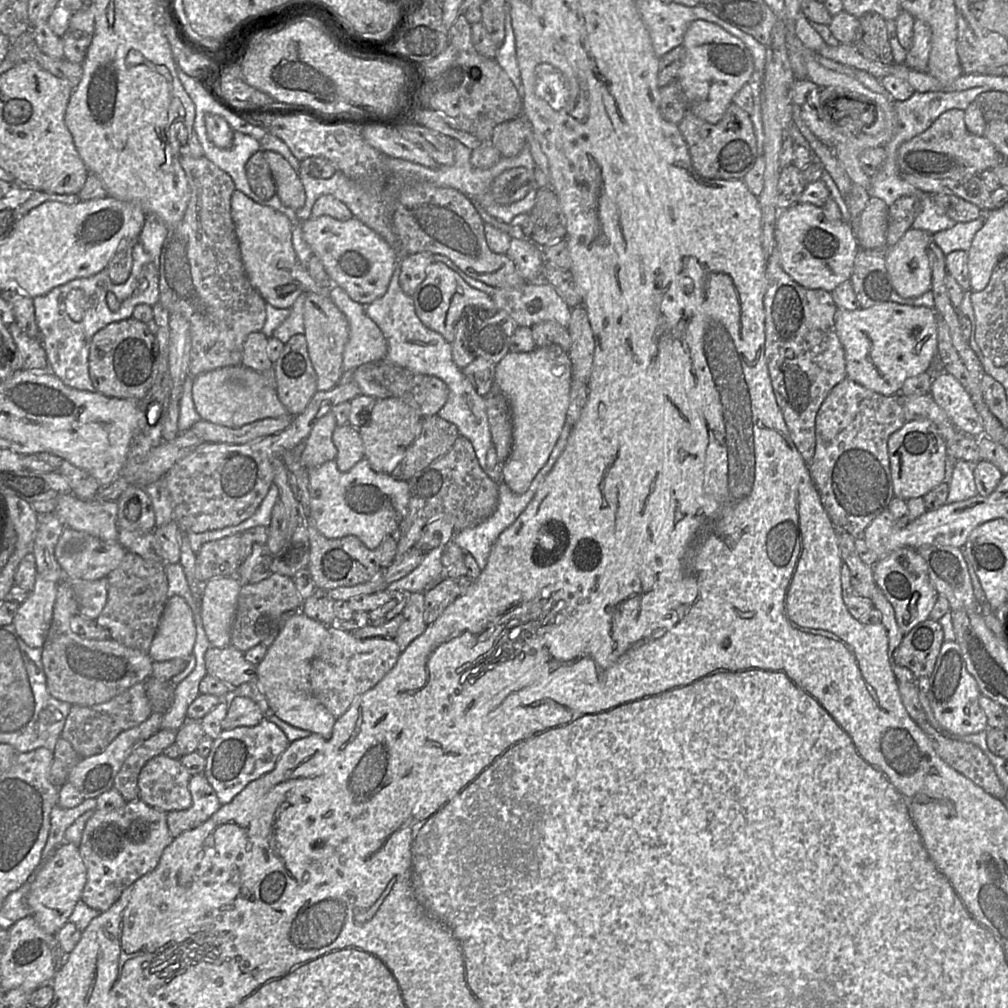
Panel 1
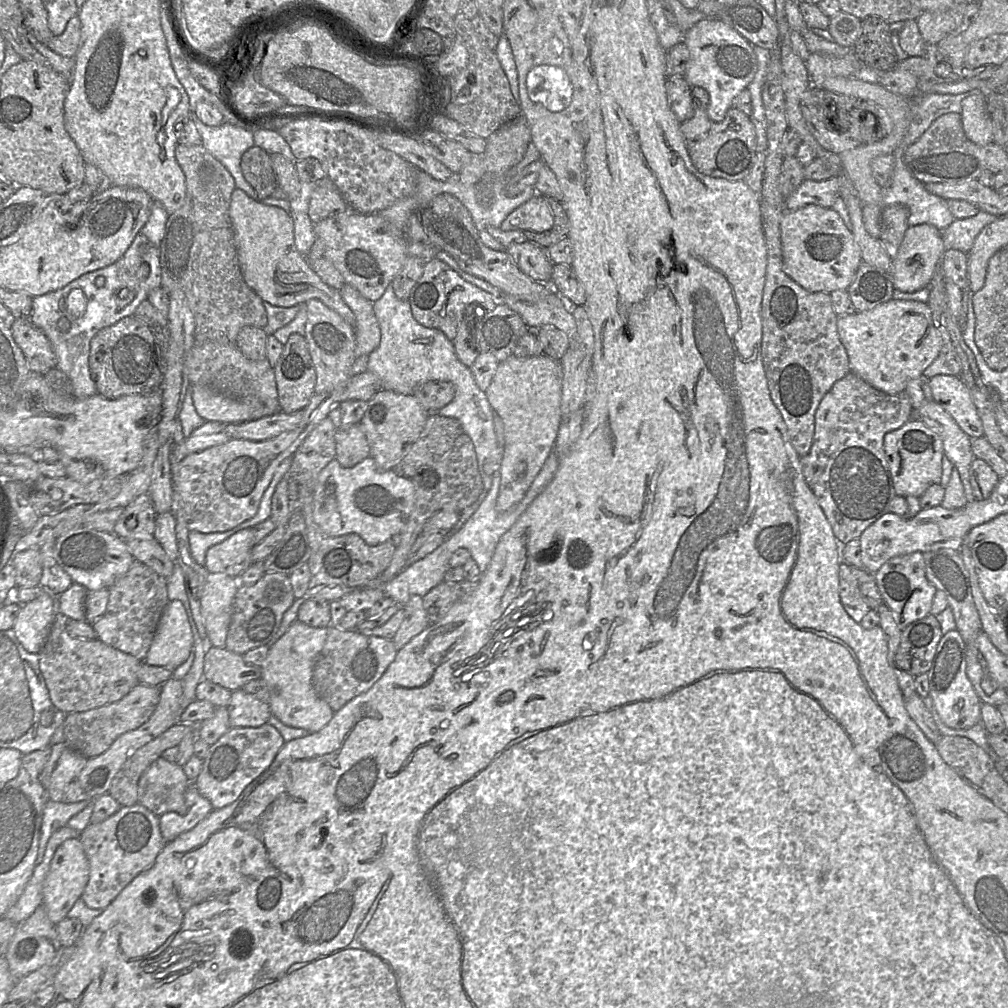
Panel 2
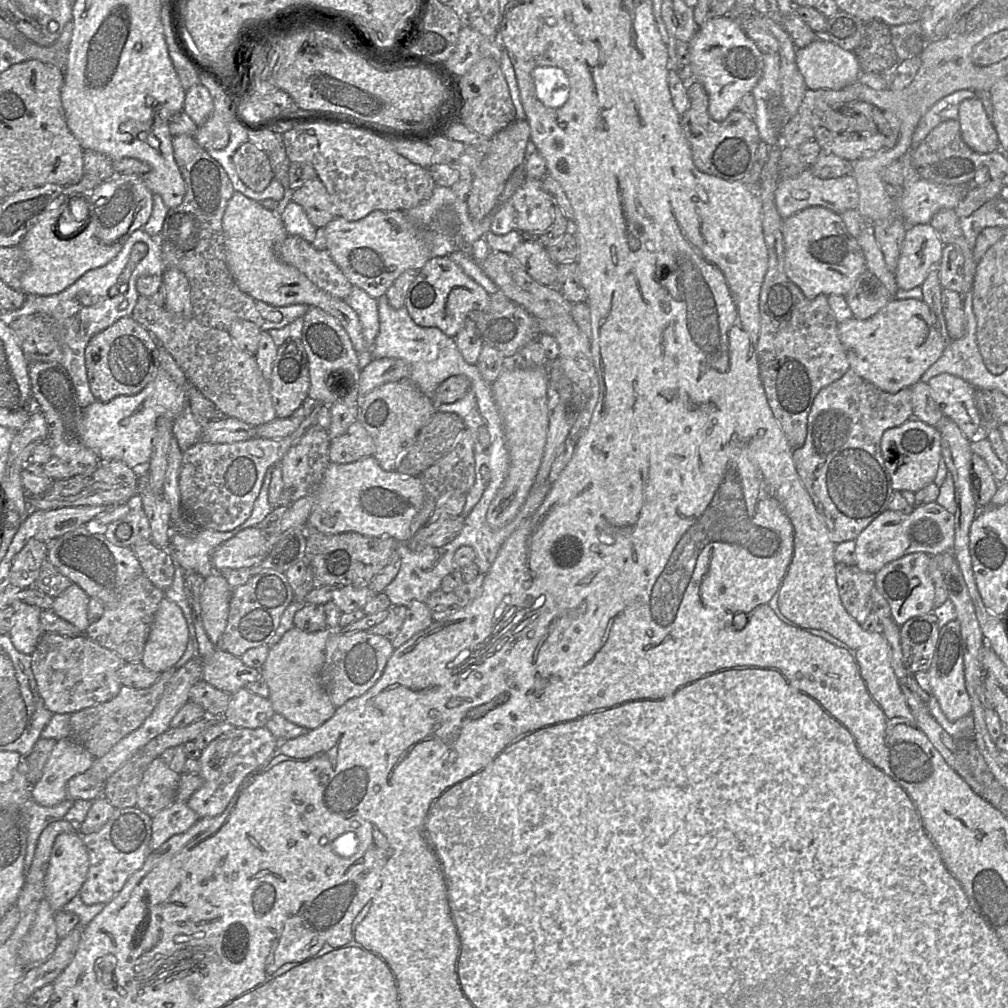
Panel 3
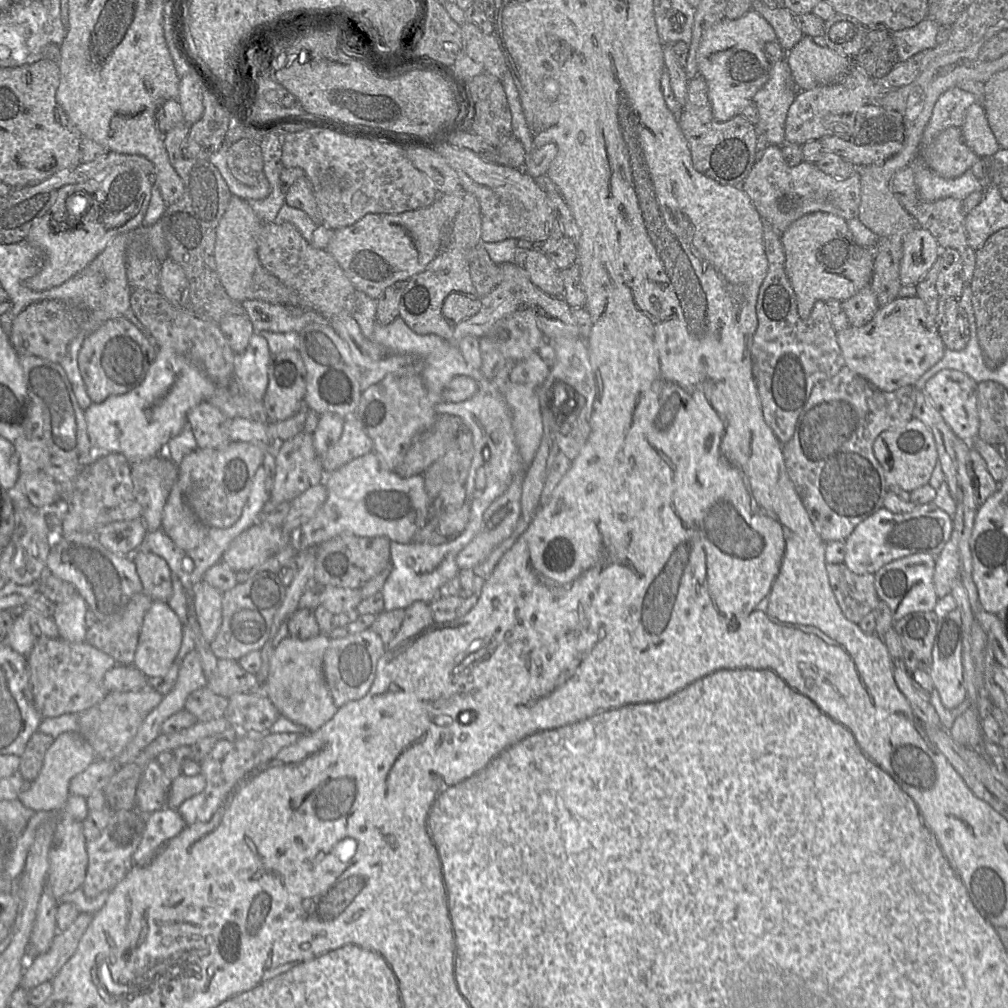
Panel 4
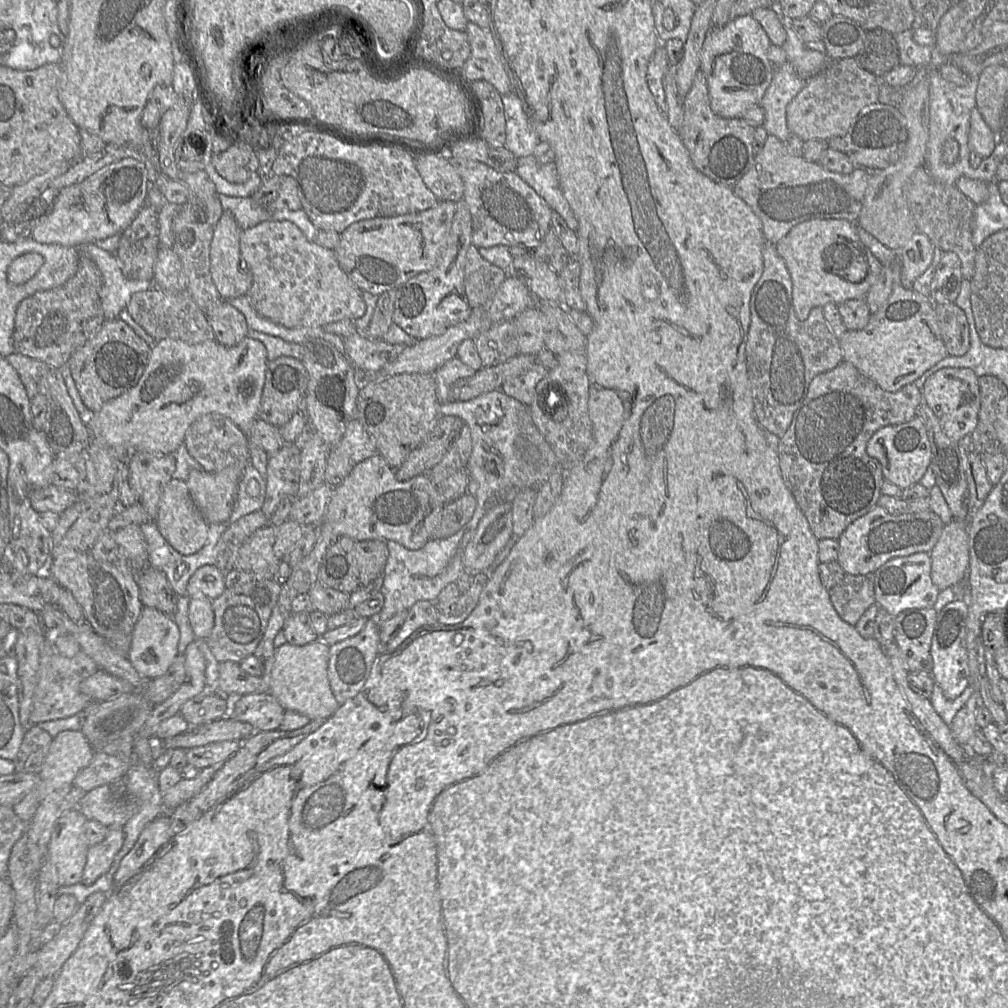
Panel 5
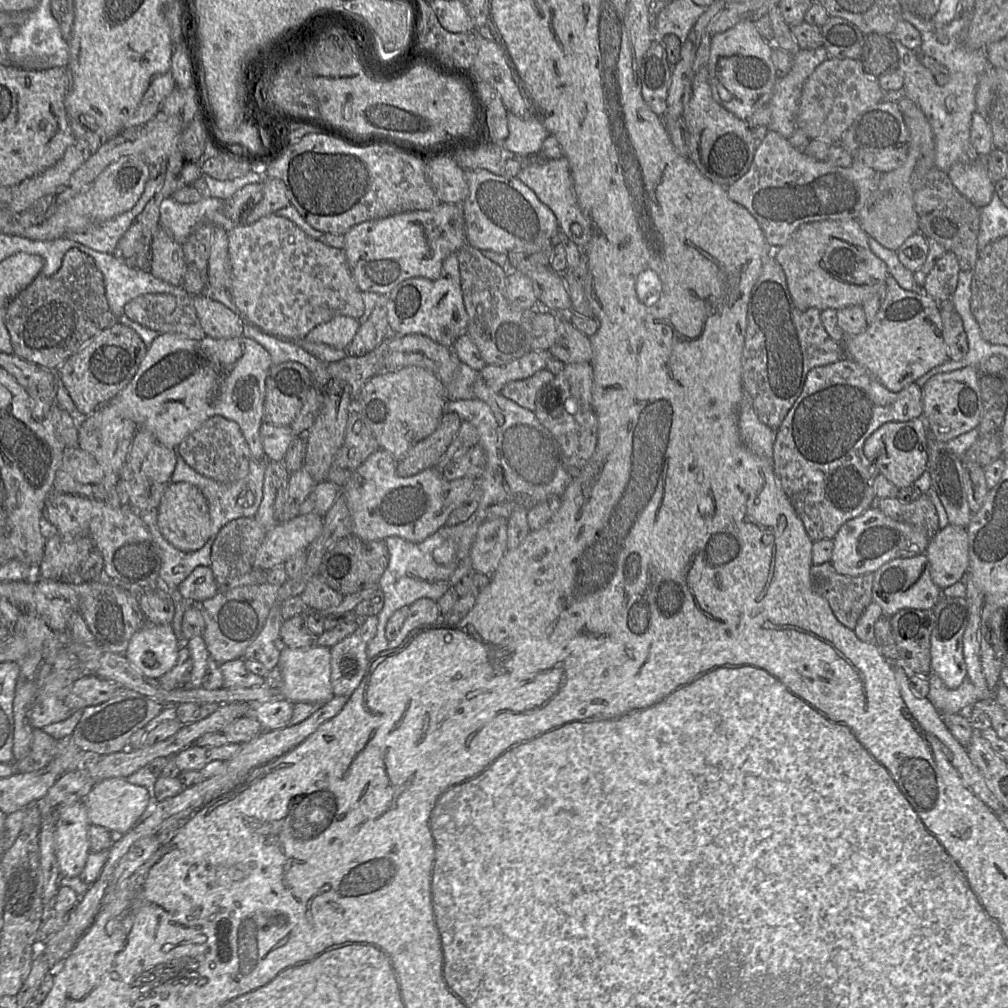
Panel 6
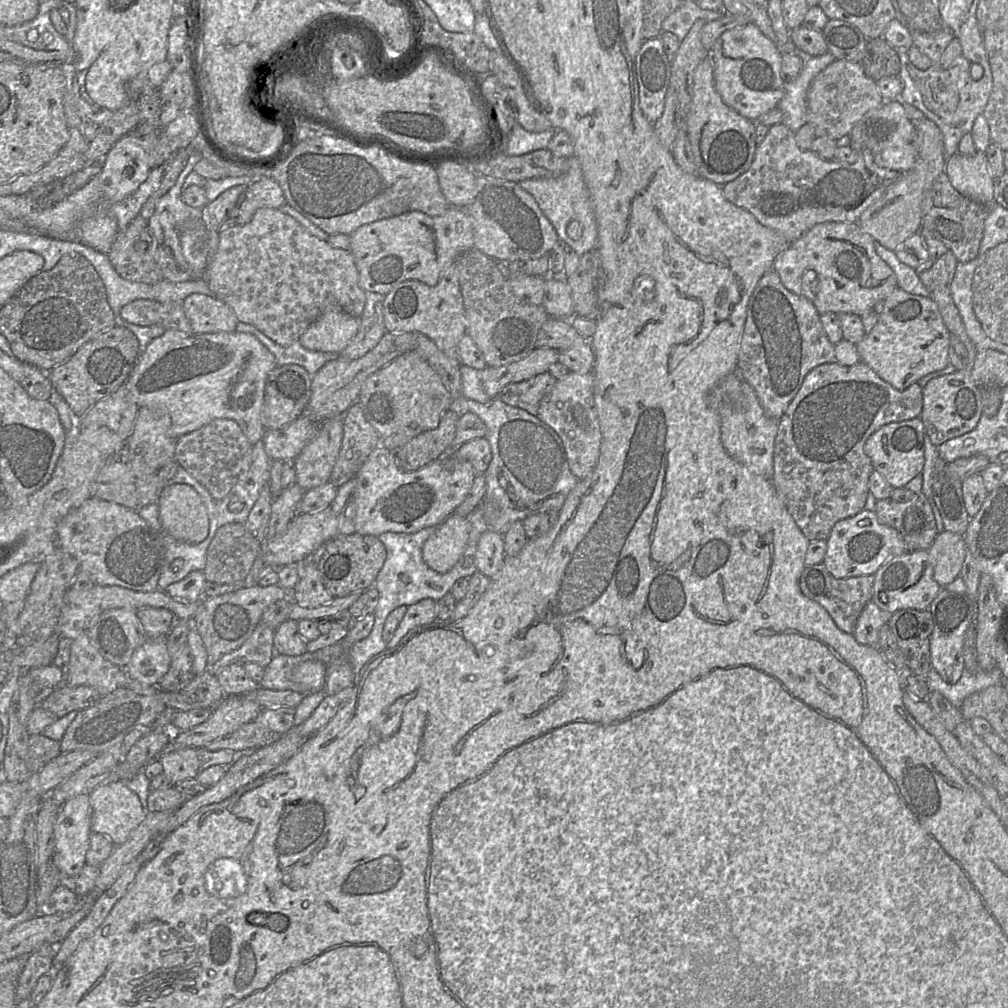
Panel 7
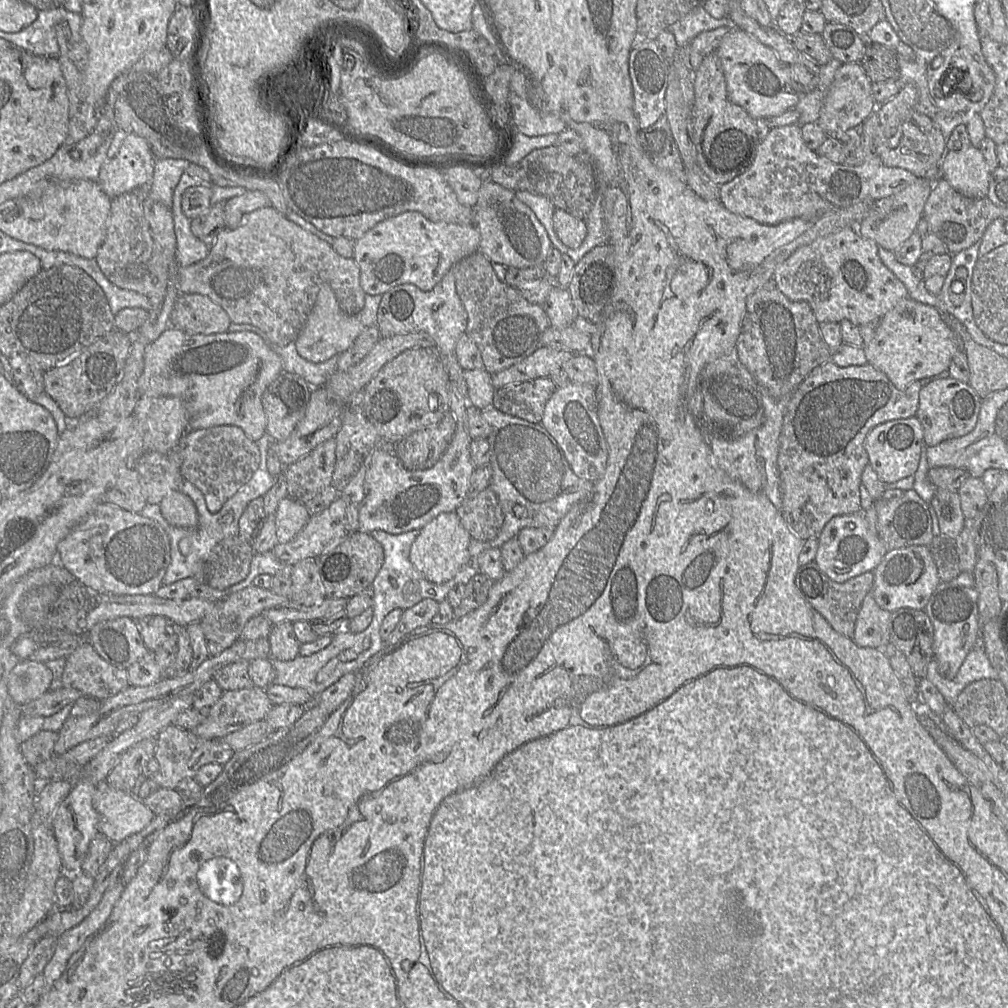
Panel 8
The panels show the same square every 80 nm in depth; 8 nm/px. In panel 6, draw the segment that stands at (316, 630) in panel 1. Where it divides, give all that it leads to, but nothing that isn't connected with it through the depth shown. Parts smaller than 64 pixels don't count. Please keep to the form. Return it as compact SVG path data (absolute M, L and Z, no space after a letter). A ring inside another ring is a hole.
M316 644L301 649L284 647L280 650L277 666L282 677L279 693L291 703L308 702L321 706L334 697L330 681L330 648Z

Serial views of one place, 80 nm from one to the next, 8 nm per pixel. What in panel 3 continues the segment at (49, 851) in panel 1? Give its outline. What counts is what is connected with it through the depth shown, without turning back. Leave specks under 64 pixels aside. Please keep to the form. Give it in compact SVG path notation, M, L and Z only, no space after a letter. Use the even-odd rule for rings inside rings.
M30 799L25 803L26 824L28 830L27 852L25 855L25 876L34 858L35 850L42 831L50 824L64 819L72 800L66 799L58 805L46 807Z

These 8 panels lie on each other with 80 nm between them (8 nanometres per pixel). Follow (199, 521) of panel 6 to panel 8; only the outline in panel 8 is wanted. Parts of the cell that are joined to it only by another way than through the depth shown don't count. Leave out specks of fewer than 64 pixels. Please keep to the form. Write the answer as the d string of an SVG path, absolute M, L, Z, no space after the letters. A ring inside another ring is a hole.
M174 490L169 492L158 504L164 519L172 526L194 528L198 524L198 513L192 499Z

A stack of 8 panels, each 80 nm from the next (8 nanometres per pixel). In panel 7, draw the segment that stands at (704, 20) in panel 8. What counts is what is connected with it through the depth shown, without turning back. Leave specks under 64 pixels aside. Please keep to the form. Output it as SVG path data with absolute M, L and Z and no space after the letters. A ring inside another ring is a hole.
M695 1L685 2L664 19L661 29L662 32L673 33L681 43L698 19L708 23L717 20L723 13L702 9Z

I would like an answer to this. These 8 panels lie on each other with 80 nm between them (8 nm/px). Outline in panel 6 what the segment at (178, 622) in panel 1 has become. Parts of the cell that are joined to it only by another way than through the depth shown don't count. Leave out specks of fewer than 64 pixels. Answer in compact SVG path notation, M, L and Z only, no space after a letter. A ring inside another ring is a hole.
M145 621L132 636L124 656L143 676L158 680L174 667L179 651L171 624Z

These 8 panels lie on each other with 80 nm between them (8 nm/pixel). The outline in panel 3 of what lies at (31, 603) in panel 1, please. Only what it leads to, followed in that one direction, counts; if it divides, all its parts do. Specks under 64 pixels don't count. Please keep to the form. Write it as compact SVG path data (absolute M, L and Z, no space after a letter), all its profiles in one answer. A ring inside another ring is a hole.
M18 604L14 624L9 632L14 647L23 654L31 655L43 634L39 617L42 612L36 606Z

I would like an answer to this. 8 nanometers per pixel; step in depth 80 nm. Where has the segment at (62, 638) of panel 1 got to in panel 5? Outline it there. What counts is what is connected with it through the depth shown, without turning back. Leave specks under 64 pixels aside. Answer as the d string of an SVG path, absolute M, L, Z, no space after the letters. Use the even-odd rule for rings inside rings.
M50 640L42 645L39 660L39 680L36 685L34 708L30 715L30 723L39 725L42 722L68 718L84 709L92 702L81 693L79 687L82 681L98 671L96 663L83 651L74 657L62 656Z

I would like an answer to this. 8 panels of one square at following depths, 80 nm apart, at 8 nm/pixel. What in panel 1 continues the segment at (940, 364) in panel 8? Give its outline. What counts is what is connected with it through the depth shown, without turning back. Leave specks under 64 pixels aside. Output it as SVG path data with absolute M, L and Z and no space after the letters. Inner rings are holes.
M882 302L867 309L838 309L835 331L843 346L846 378L885 396L901 394L904 381L929 370L937 356L937 314L924 306Z

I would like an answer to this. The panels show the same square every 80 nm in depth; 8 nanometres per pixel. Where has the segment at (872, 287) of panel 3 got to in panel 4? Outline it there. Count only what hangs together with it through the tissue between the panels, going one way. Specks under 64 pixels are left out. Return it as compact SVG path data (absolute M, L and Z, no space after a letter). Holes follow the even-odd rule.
M870 285L862 288L851 298L841 302L850 326L862 327L872 320L879 309L876 295Z

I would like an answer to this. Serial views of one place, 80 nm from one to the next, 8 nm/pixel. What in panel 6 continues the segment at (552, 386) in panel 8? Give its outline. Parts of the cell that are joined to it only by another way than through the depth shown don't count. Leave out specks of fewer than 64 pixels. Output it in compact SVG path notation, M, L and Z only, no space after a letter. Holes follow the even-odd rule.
M545 368L526 379L507 383L500 390L500 394L519 406L534 412L539 391L552 383L554 378L555 376Z

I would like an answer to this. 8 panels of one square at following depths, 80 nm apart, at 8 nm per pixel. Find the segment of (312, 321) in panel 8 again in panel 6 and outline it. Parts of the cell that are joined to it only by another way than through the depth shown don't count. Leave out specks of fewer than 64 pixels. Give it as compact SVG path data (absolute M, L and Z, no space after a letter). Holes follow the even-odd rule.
M340 315L328 322L317 325L305 338L311 342L323 343L336 349L346 350L359 325L358 320Z

